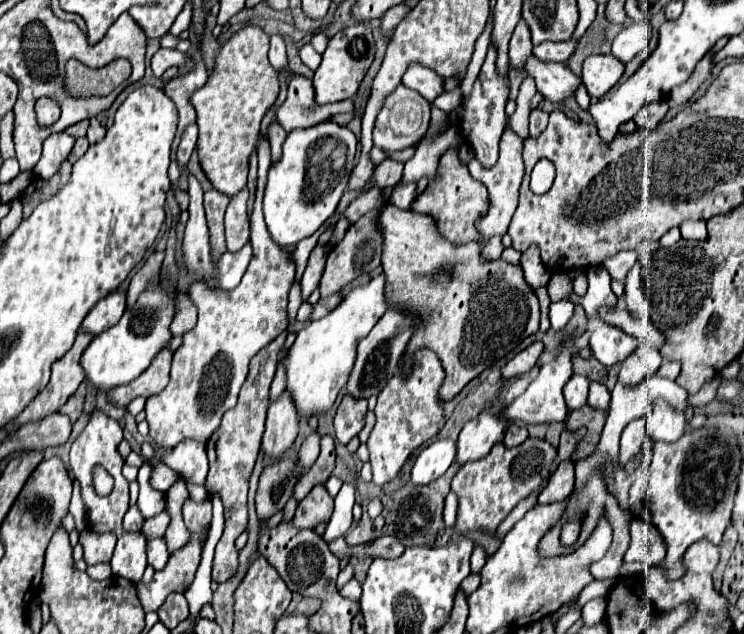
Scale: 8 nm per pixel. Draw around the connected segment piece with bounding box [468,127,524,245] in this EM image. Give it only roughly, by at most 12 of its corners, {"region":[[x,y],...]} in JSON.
{"region":[[508,127],[500,159],[468,171],[486,185],[490,211],[478,221],[488,237],[504,235],[518,205],[524,175],[522,139]]}

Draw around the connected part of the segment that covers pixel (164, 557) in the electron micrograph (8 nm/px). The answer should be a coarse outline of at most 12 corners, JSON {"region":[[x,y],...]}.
{"region":[[164,539],[148,541],[148,563],[156,571],[168,563]]}

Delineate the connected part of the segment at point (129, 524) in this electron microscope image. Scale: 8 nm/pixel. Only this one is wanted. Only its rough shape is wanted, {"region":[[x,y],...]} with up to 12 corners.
{"region":[[130,505],[124,527],[140,531],[144,517],[136,505]]}

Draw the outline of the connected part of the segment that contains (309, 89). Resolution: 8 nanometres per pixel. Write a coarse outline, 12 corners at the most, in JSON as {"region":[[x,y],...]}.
{"region":[[292,75],[276,115],[284,131],[308,129],[354,111],[350,99],[314,101],[310,79]]}

